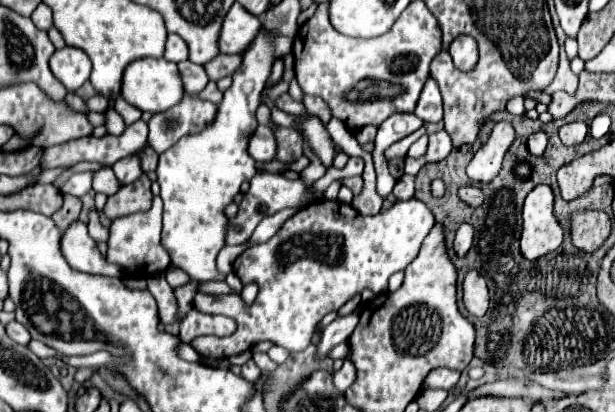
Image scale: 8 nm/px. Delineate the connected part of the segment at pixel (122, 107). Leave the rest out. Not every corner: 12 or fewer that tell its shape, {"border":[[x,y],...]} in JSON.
{"border":[[116,99],[116,111],[124,117],[126,125],[140,119],[142,111]]}

